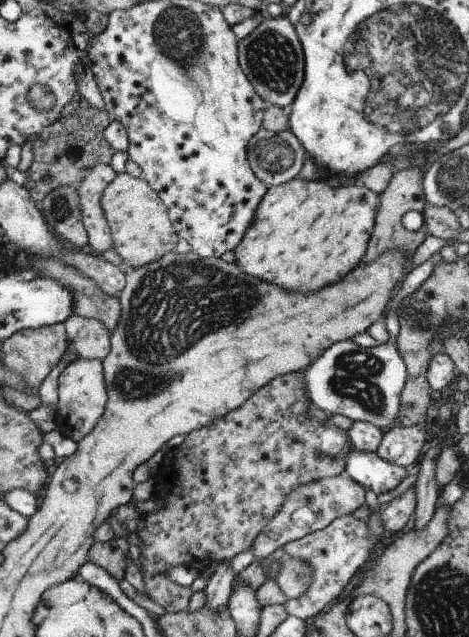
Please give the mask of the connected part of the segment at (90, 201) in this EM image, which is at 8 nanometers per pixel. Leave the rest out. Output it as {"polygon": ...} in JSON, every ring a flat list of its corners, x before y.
{"polygon":[[95,163,86,170,77,187,82,220,88,234,88,247,96,254,112,248,112,233,108,221,104,218,101,198,106,186,116,178,116,175,110,164]]}

